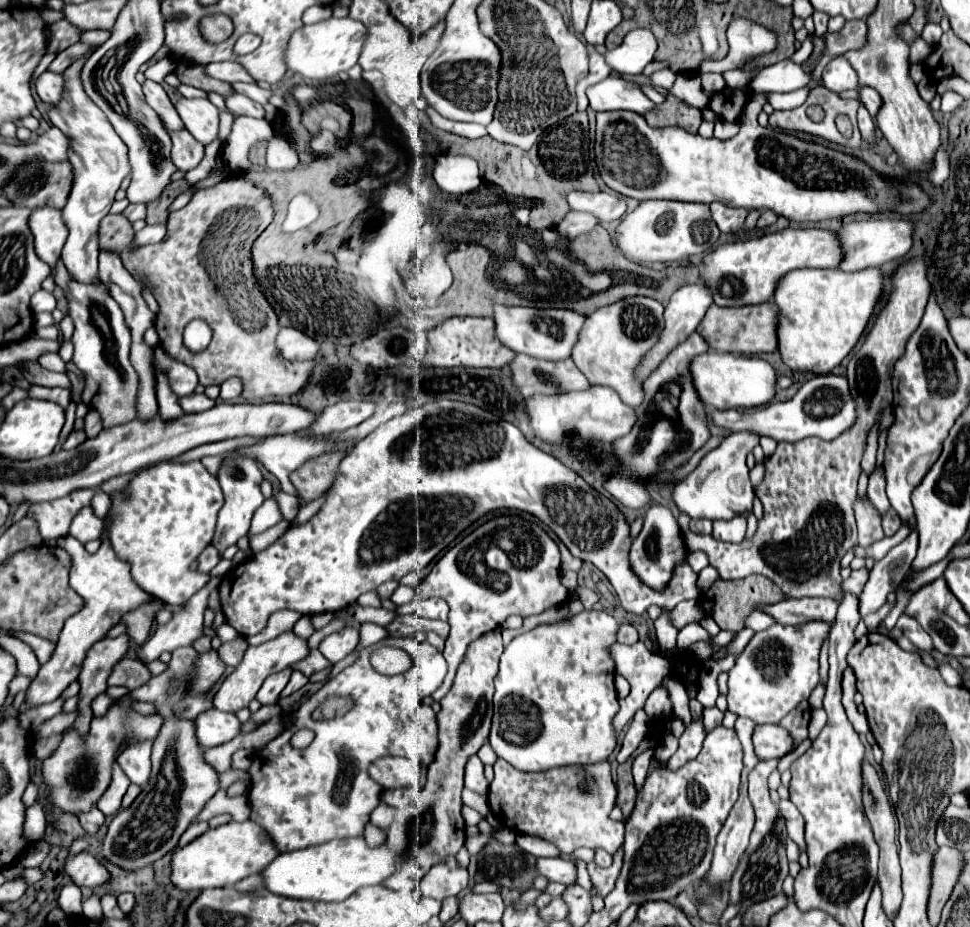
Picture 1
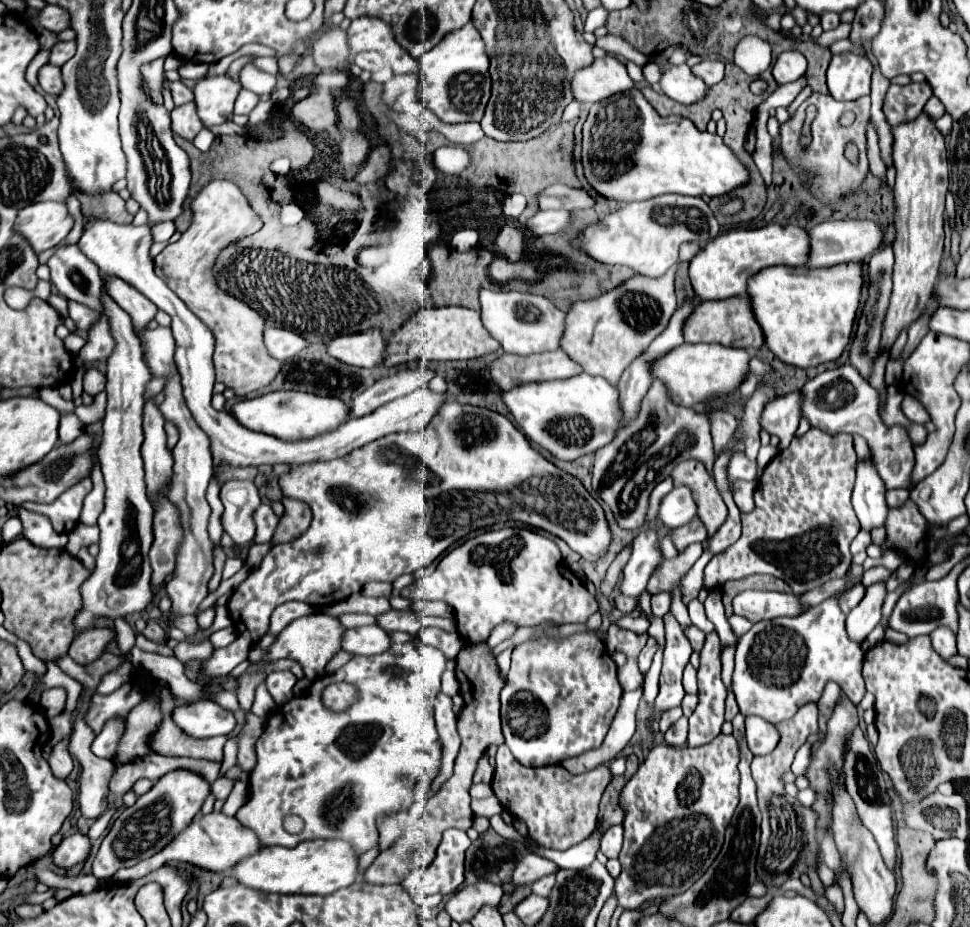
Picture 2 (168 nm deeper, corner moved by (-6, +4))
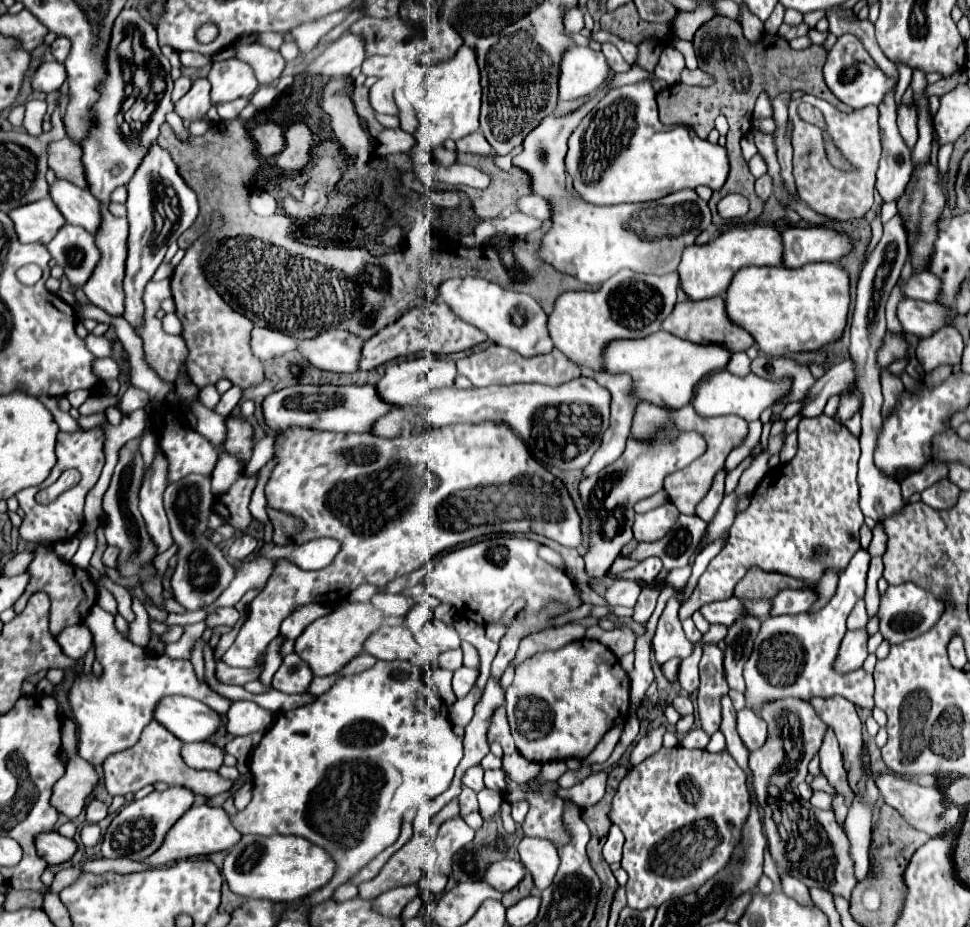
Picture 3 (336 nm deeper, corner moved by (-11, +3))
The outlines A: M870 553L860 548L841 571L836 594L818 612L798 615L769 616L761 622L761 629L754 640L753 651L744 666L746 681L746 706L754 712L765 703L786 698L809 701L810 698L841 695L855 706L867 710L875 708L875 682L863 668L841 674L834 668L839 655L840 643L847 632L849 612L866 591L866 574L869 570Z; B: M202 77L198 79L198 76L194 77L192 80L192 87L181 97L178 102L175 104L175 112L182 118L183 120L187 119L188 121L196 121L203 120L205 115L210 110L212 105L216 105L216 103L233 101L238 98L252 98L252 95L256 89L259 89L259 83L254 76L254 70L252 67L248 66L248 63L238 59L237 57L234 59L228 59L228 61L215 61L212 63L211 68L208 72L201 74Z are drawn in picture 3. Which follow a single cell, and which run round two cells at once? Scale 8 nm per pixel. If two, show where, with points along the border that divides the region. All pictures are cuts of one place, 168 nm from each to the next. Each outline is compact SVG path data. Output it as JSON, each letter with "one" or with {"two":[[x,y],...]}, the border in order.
{"A":"one","B":{"two":[[205,74],[210,86],[210,101],[213,104]]}}

